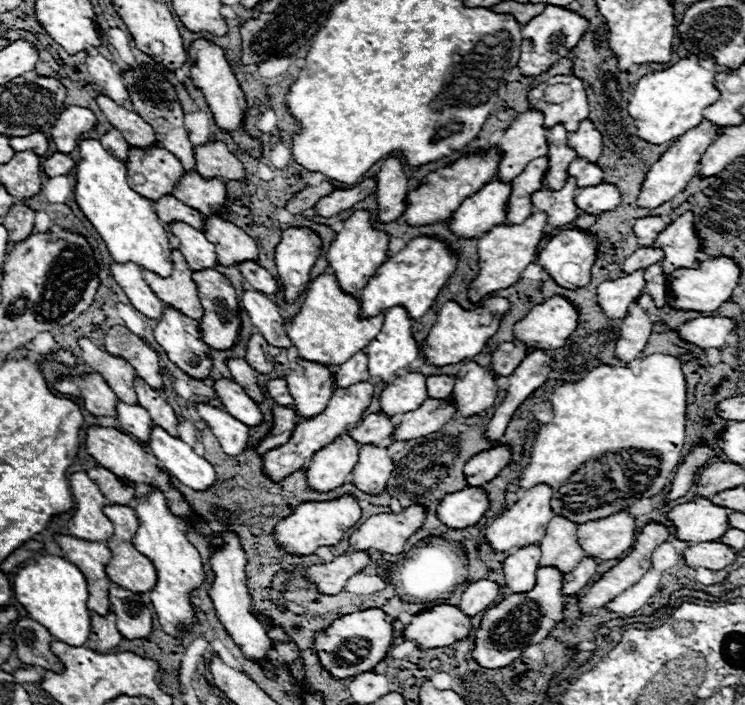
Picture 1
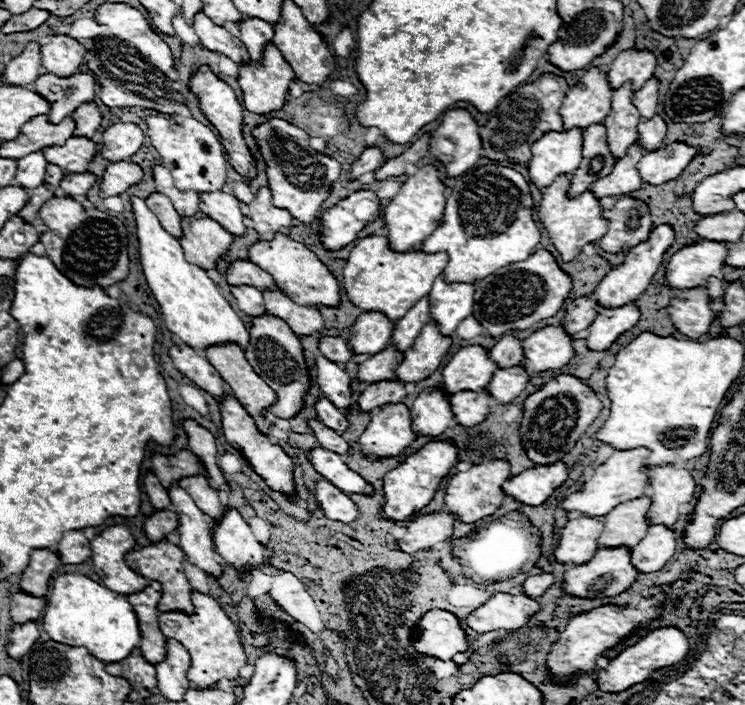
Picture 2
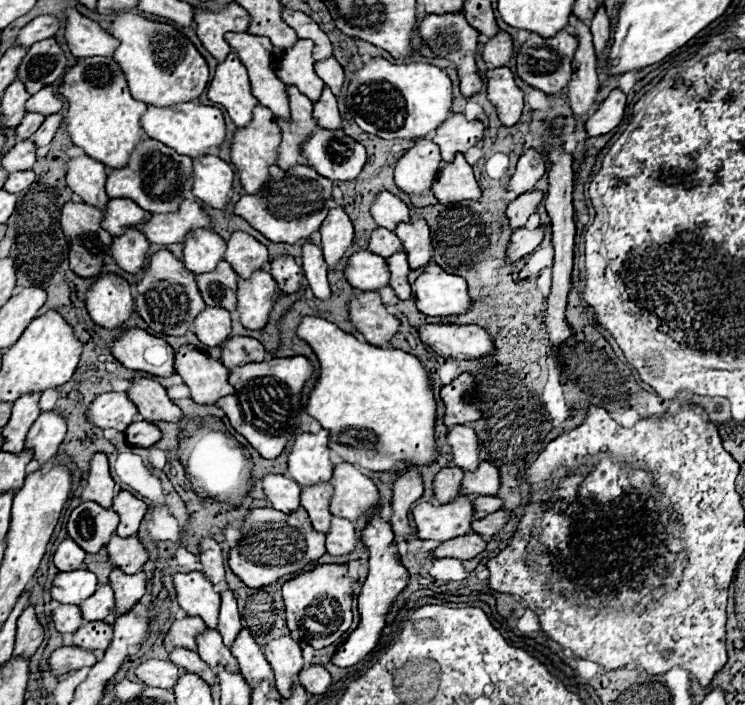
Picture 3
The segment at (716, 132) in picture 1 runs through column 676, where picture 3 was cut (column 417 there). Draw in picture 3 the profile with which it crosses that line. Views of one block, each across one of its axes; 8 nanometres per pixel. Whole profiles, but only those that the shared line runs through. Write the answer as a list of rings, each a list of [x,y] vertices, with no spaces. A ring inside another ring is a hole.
[[[416,140],[416,144],[408,148],[408,152],[404,152],[404,156],[396,162],[396,186],[408,194],[420,194],[424,190],[430,190],[434,176],[438,174],[440,160],[440,152],[432,140]]]

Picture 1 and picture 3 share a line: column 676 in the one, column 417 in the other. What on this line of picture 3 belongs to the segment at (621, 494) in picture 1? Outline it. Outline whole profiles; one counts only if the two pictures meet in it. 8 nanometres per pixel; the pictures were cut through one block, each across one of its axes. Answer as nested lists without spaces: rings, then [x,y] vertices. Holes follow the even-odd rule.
[[[302,318],[296,336],[304,340],[320,362],[320,374],[310,392],[306,412],[322,424],[330,434],[328,448],[334,450],[342,460],[352,462],[360,468],[374,472],[404,472],[404,468],[424,466],[436,458],[434,444],[434,416],[436,402],[432,396],[432,386],[420,364],[420,360],[402,350],[384,350],[356,340],[352,334],[342,332],[336,324],[324,318]]]

